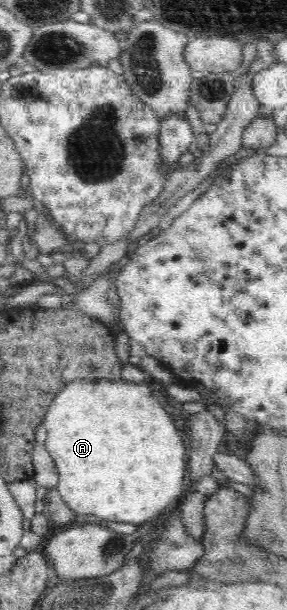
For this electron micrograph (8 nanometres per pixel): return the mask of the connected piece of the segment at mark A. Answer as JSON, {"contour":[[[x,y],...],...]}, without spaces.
{"contour":[[[106,378],[96,381],[88,379],[71,381],[65,385],[65,388],[60,393],[57,393],[57,396],[50,403],[43,424],[47,431],[47,438],[44,444],[48,452],[52,454],[54,462],[56,462],[56,469],[58,470],[57,491],[62,496],[64,503],[70,506],[70,509],[74,510],[76,515],[95,515],[104,520],[112,519],[122,523],[140,525],[176,505],[186,492],[186,487],[188,486],[186,479],[188,459],[186,458],[184,440],[182,440],[180,431],[174,425],[171,416],[157,403],[151,381],[147,383],[133,383],[122,379],[106,380]]]}

